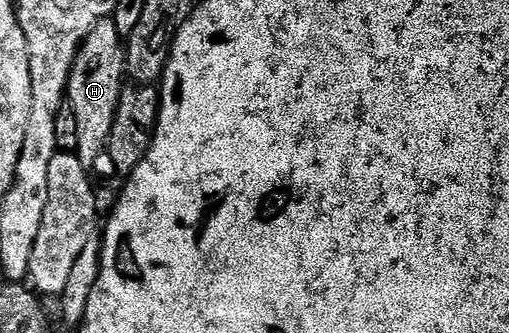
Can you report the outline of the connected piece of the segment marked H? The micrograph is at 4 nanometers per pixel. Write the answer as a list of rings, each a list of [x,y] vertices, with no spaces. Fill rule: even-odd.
[[[103,18],[90,28],[90,32],[85,36],[84,42],[80,46],[79,52],[72,65],[70,80],[68,81],[68,92],[66,95],[66,105],[74,108],[74,121],[78,124],[78,144],[74,153],[80,157],[83,166],[95,167],[94,164],[108,149],[110,132],[114,128],[114,116],[118,108],[120,93],[124,91],[126,85],[126,42],[118,32],[115,21],[112,18]]]

